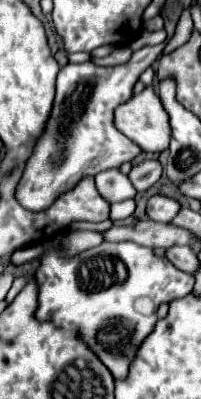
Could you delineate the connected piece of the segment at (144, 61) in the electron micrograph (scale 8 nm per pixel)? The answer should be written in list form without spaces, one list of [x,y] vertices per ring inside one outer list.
[[[162,42],[156,46],[144,46],[122,66],[96,66],[88,60],[84,64],[68,64],[60,70],[50,118],[16,186],[16,200],[22,208],[42,212],[58,196],[72,190],[84,176],[96,176],[104,170],[120,168],[124,162],[132,162],[142,152],[138,144],[128,140],[114,126],[112,110],[134,96],[132,90],[140,80],[140,74],[162,56],[166,45]]]

